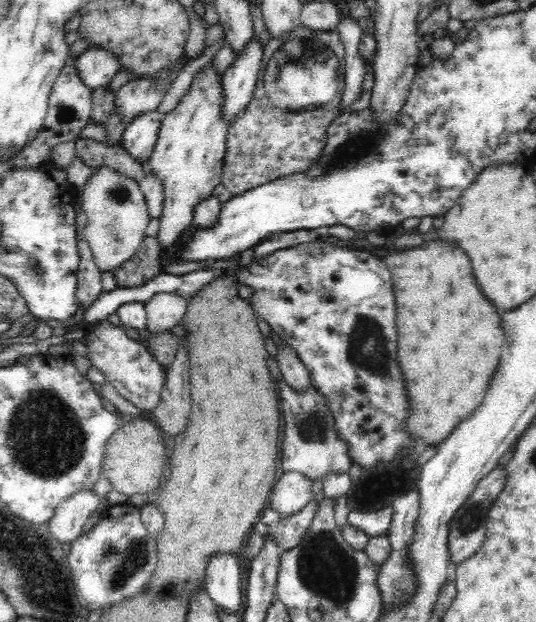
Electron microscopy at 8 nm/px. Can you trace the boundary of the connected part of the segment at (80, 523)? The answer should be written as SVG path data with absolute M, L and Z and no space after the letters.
M81 488L73 491L65 500L62 500L52 518L48 529L52 538L60 543L71 543L78 538L83 531L84 524L90 515L97 510L100 504L99 497L91 488Z

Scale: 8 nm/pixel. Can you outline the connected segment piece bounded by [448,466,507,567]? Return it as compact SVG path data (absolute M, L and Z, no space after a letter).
M496 466L488 475L480 479L476 488L471 492L467 502L452 517L448 526L448 550L451 551L451 566L470 558L484 542L487 531L487 516L492 504L499 498L507 481L507 471Z

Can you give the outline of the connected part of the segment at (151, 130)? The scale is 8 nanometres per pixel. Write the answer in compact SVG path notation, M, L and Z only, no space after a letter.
M154 110L134 116L132 122L126 125L120 144L140 163L149 160L154 150L162 118L163 114Z

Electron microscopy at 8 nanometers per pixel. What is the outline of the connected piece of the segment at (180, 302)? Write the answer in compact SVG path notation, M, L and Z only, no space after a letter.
M170 292L154 294L145 303L147 323L145 332L166 332L181 322L189 300Z

